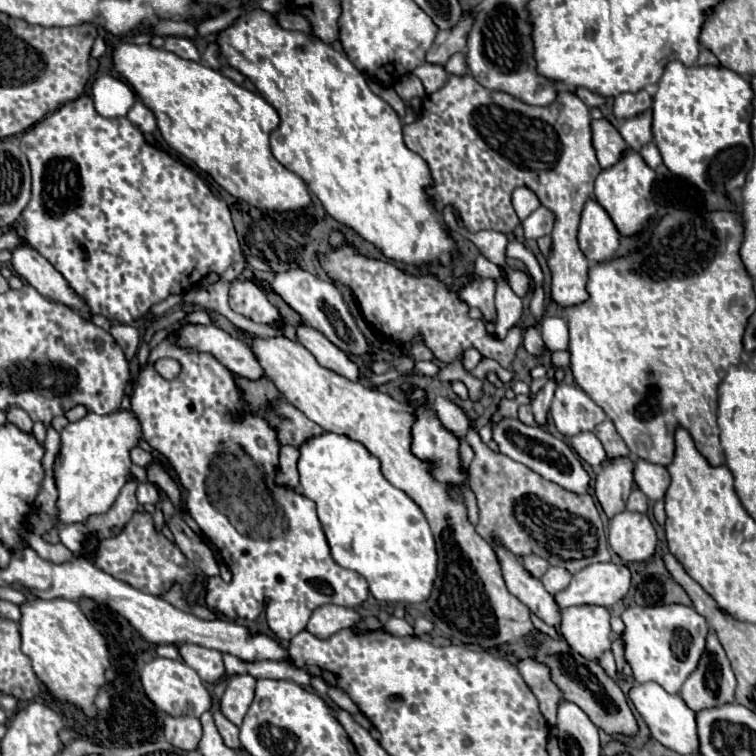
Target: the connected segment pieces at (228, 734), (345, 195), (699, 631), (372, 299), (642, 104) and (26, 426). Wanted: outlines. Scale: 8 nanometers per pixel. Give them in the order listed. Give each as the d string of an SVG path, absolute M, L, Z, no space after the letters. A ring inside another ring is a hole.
M220 710L215 712L215 724L225 745L230 745L230 749L240 749L240 751L244 751L242 743L238 741L238 727L232 725L232 723L222 715Z
M254 9L250 15L244 15L240 17L232 27L224 29L218 37L218 45L220 45L220 53L222 57L234 67L238 69L240 73L244 73L260 91L260 95L278 111L280 115L280 127L276 131L276 141L270 141L272 145L272 153L274 157L286 167L290 169L292 173L296 173L298 177L302 177L308 185L308 189L322 201L324 209L328 211L328 215L338 221L340 225L346 225L350 227L352 231L356 231L364 241L368 241L370 245L374 245L376 249L380 249L380 253L386 257L386 259L392 259L392 261L398 261L398 263L404 263L404 265L414 265L414 267L420 267L420 265L430 265L430 263L440 263L440 265L452 265L454 263L454 257L460 255L460 249L456 247L456 241L452 239L452 233L450 229L442 223L442 213L436 209L436 201L434 197L428 193L430 187L434 187L434 179L430 177L430 167L426 165L426 161L414 153L412 149L406 147L404 143L404 135L402 135L402 121L398 117L398 113L390 107L390 103L386 103L382 97L378 97L376 93L370 91L368 83L366 83L366 77L350 63L350 59L342 53L338 53L334 47L322 43L322 41L314 41L310 39L306 33L298 33L298 31L284 31L276 25L274 21L274 15L270 13L264 13L260 9Z
M650 605L650 607L628 607L622 613L626 625L622 633L624 659L634 671L638 683L654 681L662 685L668 693L678 693L684 681L694 673L698 661L706 649L708 621L694 609L686 605Z
M348 245L320 259L326 273L336 281L336 285L352 287L364 319L370 323L372 317L374 327L384 331L388 339L410 341L416 333L420 333L424 345L442 363L454 363L468 347L476 347L484 357L498 361L504 369L512 365L516 349L522 342L521 329L513 326L503 340L492 337L486 331L484 321L472 319L468 315L468 307L458 299L458 295L450 293L434 277L406 275L388 261L376 261L358 255L358 251Z
M646 89L638 93L620 93L614 101L616 119L632 119L652 107L652 97Z
M10 407L8 413L6 413L6 417L8 417L8 421L10 421L12 425L16 425L18 429L22 429L24 433L32 433L32 421L30 421L30 417L28 417L26 411Z

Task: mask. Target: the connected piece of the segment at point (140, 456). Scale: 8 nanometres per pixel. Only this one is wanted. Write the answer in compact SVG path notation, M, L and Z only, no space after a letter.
M134 447L134 449L130 451L130 457L132 457L132 463L136 463L136 465L140 465L140 467L146 467L146 465L154 459L148 451L144 451L144 449L140 449L140 447Z

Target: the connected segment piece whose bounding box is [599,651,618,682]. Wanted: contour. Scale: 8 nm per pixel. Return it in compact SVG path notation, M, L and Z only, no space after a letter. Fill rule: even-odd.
M611 651L605 652L601 658L599 659L600 665L603 667L603 669L614 679L614 681L618 682L617 678L617 666L614 659L614 656Z

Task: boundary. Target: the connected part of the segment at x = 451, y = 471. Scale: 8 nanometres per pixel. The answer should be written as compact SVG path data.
M414 389L412 397L420 401L416 407L418 421L412 427L412 453L424 461L434 461L434 477L452 483L458 489L464 479L460 473L462 463L458 457L458 439L440 425L436 413L424 409L424 391Z

